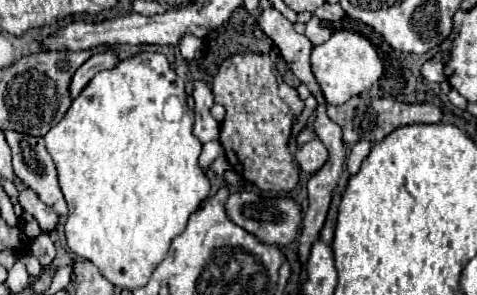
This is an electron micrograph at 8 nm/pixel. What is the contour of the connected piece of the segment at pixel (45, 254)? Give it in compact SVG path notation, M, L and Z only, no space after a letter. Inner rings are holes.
M40 234L36 240L32 240L30 248L38 256L42 266L48 266L54 260L54 242L50 240L48 234Z

